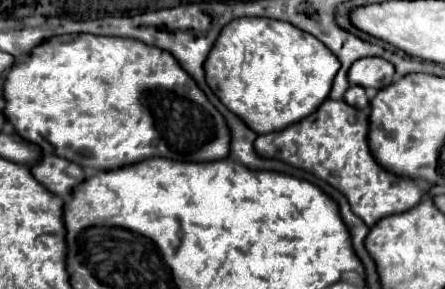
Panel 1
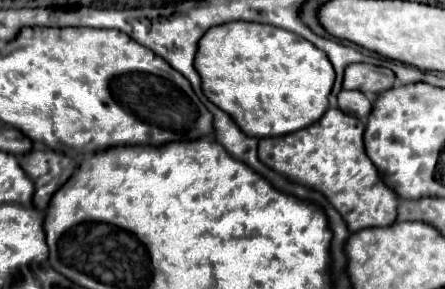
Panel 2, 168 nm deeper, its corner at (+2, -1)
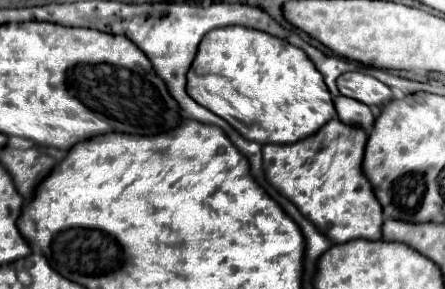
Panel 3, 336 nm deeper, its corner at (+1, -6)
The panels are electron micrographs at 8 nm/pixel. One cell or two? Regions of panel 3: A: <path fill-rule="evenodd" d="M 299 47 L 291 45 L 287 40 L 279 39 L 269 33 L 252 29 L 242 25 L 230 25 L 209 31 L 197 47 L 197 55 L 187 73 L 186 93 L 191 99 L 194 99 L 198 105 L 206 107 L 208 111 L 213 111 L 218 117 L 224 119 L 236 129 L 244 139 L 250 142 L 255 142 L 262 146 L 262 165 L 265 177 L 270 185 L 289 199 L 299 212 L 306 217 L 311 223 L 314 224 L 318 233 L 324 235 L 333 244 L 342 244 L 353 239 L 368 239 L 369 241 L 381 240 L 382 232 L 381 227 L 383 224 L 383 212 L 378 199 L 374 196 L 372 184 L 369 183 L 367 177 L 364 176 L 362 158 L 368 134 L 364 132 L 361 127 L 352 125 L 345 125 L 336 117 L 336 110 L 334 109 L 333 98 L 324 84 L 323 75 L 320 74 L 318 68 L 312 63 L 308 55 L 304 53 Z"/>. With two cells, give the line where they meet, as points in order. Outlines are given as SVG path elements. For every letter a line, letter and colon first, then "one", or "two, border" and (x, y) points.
A: two, border (335, 117), (328, 120), (312, 134), (294, 142), (267, 143), (262, 146)

